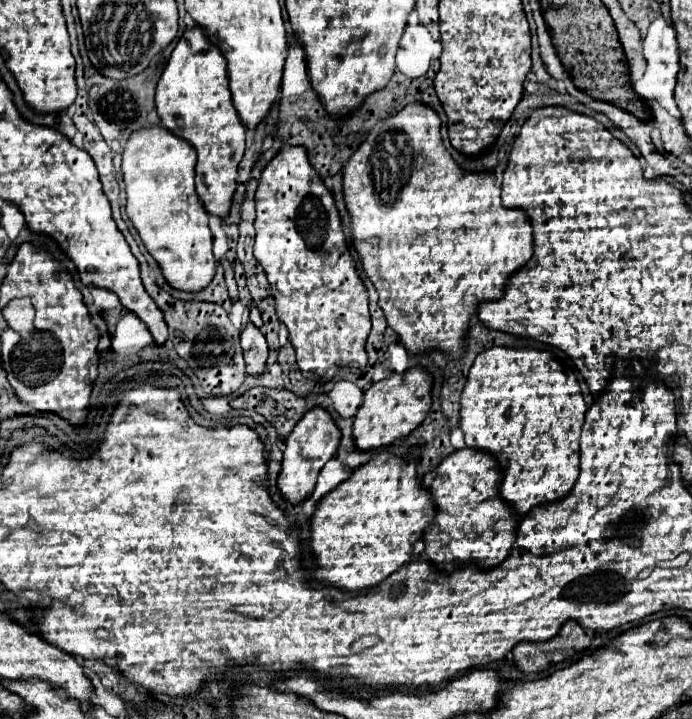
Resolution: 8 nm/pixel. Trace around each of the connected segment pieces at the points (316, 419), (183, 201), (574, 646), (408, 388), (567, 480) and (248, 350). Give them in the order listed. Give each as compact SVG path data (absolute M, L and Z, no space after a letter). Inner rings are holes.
M311 409L305 413L305 417L295 425L291 435L285 439L285 451L283 451L283 467L277 479L277 487L281 495L291 503L299 505L303 503L315 489L315 481L323 465L337 453L341 441L341 431L337 429L335 421L325 409Z
M165 127L133 133L123 153L127 215L145 249L159 263L165 281L179 291L199 293L215 277L209 215L195 193L195 149Z
M567 621L559 635L545 643L519 643L513 649L513 657L523 673L539 673L549 669L551 663L559 663L587 651L589 645L591 639L583 627L579 627L575 621Z
M413 367L403 375L393 373L389 379L373 383L365 393L363 405L359 407L353 421L353 439L357 449L369 451L389 447L397 439L407 437L427 417L429 407L431 407L431 377L419 367Z
M493 347L477 355L465 389L461 393L461 431L465 445L491 453L501 469L503 481L499 497L503 497L515 515L525 515L533 507L563 499L579 477L579 435L585 421L587 405L581 395L575 373L561 367L549 351L539 349L507 349Z
M249 323L241 335L241 349L247 363L247 375L259 377L261 373L265 373L269 349L267 349L265 335L253 323Z

